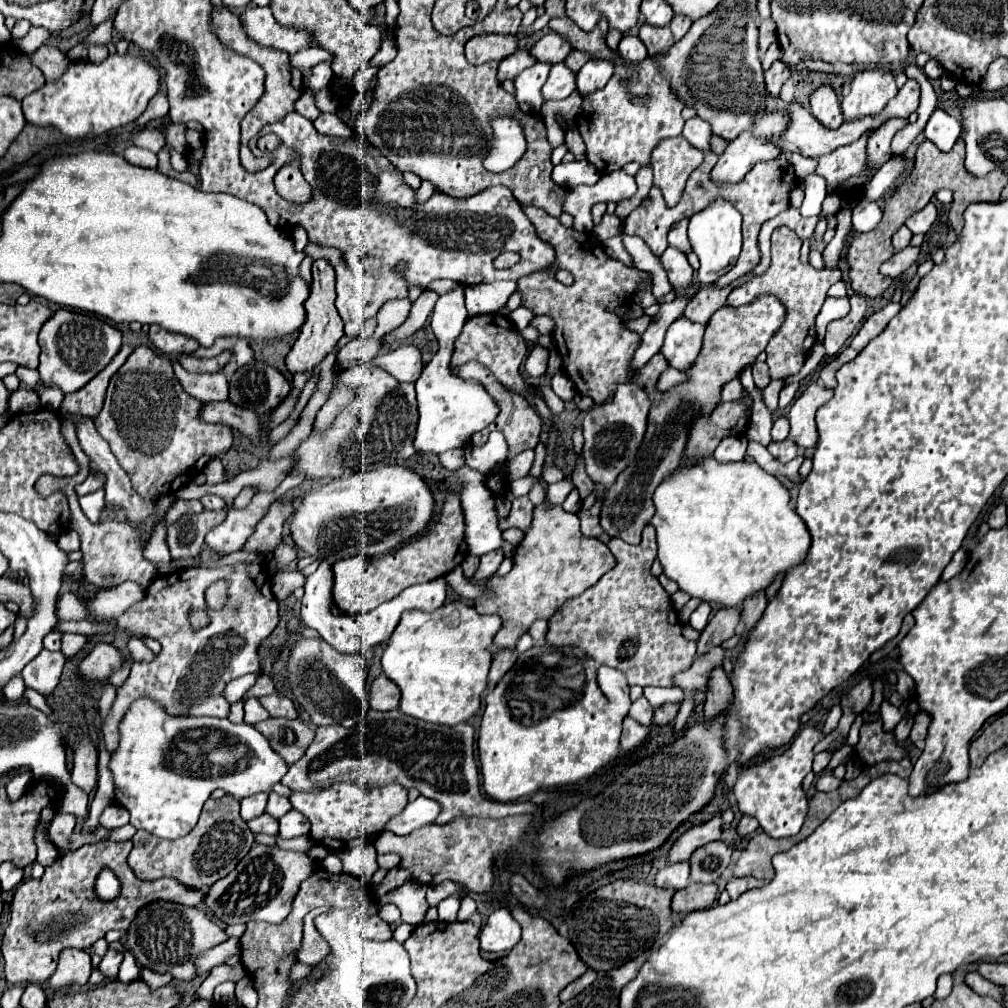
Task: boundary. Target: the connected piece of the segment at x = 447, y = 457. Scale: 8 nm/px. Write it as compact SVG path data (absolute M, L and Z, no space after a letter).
M458 448L458 450L450 450L450 452L442 452L440 460L442 460L442 466L446 466L450 470L462 468L462 464L464 464L464 450Z

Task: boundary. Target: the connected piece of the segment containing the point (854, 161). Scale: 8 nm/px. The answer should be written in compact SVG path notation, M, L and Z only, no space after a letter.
M864 134L864 138L840 146L838 150L822 156L818 160L818 168L816 174L826 178L828 184L828 192L836 194L840 192L842 184L852 178L852 176L866 176L870 172L868 168L868 152L866 152L866 144L868 144L870 134Z

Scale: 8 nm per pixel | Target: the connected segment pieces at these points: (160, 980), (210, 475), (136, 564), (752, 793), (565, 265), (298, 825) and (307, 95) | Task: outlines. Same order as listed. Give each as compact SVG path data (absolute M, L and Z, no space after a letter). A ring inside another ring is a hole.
M142 970L142 980L148 984L148 986L152 986L152 990L154 988L160 988L160 986L164 986L164 984L170 984L170 980L172 980L172 976L170 974L156 974L156 972L152 972L152 970Z
M212 458L208 462L208 466L204 468L204 476L206 476L208 484L218 484L218 482L226 480L226 472L224 472L224 466L222 466L220 458Z
M68 414L62 416L62 434L64 438L70 442L70 448L76 461L80 466L78 474L73 477L54 477L50 474L42 475L36 482L37 491L44 497L49 496L51 493L62 491L68 498L68 503L71 512L70 528L74 528L78 534L80 534L80 540L82 540L82 562L84 562L84 570L82 570L82 576L96 584L98 588L108 588L108 586L116 586L116 584L122 584L124 580L134 580L138 584L142 584L144 588L152 584L152 580L156 578L156 566L144 558L144 548L146 548L146 542L140 538L140 532L136 526L128 524L126 521L118 520L102 520L98 524L92 524L82 508L79 506L78 496L75 492L75 486L83 482L89 476L89 463L90 458L84 453L79 441L74 434L74 422L70 420Z
M806 726L800 730L800 734L790 742L790 748L786 748L784 752L754 764L738 766L738 780L732 790L738 808L742 814L754 816L760 822L762 830L772 838L794 836L804 824L804 818L808 814L808 798L806 790L802 788L802 780L812 770L812 758L814 758L812 750L816 742L820 742L820 738L824 738L822 730L818 730L816 726Z
M526 206L524 212L536 226L538 236L554 246L556 262L546 272L520 278L518 290L522 294L522 304L534 314L546 314L556 322L552 338L558 346L558 352L564 356L564 370L574 380L576 390L584 396L590 396L596 404L604 404L624 382L632 382L644 388L648 394L658 392L656 382L660 374L670 368L668 360L658 352L644 368L632 370L630 362L636 346L640 346L640 334L628 330L624 320L616 314L616 310L626 304L628 296L634 296L640 288L652 288L652 274L628 268L622 262L610 258L596 236L590 232L566 228L558 218L536 206ZM556 270L572 272L572 286L556 282Z
M290 810L288 814L284 814L280 820L280 832L278 836L288 840L288 838L298 838L310 832L310 822L296 810Z
M304 92L300 96L300 100L294 104L294 108L296 108L298 114L302 114L304 118L310 118L310 120L314 120L314 118L320 116L320 110L316 106L316 100L314 100L312 92Z

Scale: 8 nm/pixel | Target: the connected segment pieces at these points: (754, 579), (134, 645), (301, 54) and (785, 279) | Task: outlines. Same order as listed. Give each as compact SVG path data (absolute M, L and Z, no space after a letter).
M712 456L668 476L654 492L656 514L652 526L658 536L658 560L680 590L720 606L742 604L748 596L766 590L778 574L804 562L812 538L804 520L790 506L788 490L754 462L720 464Z
M130 638L130 642L128 642L128 648L130 648L130 654L132 654L132 658L136 660L136 662L150 662L152 658L156 658L156 654L140 640L140 638Z
M318 46L304 48L290 56L292 66L296 66L302 72L308 72L314 64L324 61L330 61L330 52L326 52Z
M786 226L776 228L772 232L772 264L770 264L770 268L764 274L752 278L750 282L734 288L732 294L728 296L728 306L732 307L748 304L762 294L772 294L784 304L786 322L782 324L782 328L774 334L774 338L766 346L766 354L768 354L766 364L770 366L772 380L784 380L786 376L800 372L800 368L804 366L806 354L810 352L810 348L816 342L814 318L820 312L830 286L842 278L840 270L832 270L832 268L816 270L810 264L802 264L800 262L800 246L802 246L802 240L794 234L794 230L788 230Z

